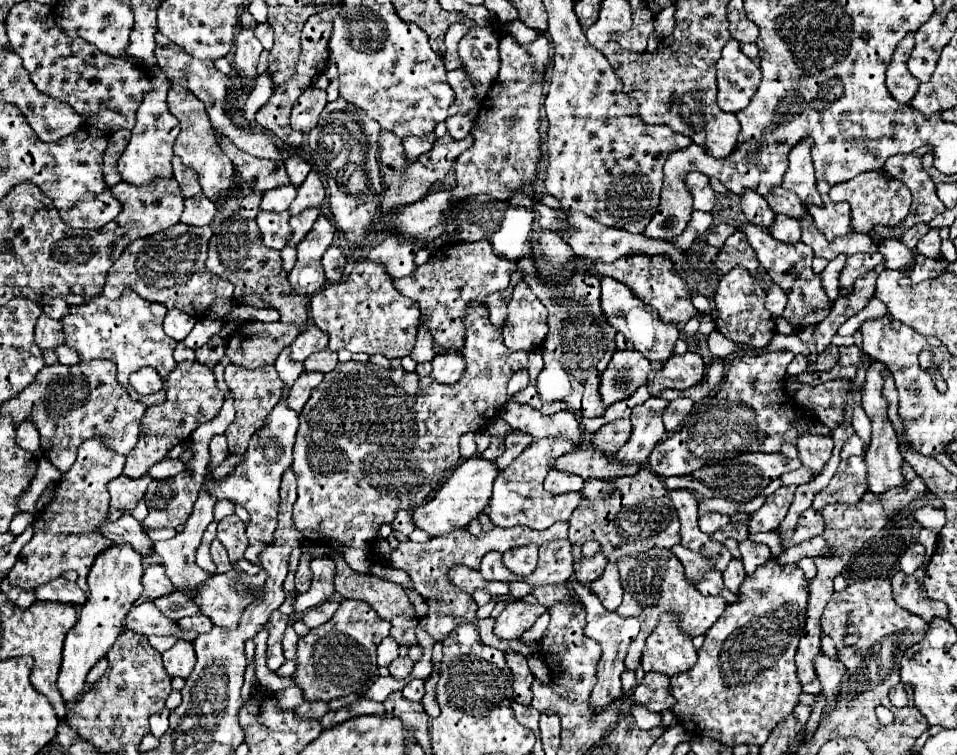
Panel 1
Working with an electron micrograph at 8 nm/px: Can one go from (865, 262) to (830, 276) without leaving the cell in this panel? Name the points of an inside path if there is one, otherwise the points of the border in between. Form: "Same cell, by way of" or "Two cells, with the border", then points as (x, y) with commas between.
Two cells, with the border (840, 287), (839, 276), (841, 275), (841, 270), (843, 269), (844, 263), (847, 261), (847, 257)

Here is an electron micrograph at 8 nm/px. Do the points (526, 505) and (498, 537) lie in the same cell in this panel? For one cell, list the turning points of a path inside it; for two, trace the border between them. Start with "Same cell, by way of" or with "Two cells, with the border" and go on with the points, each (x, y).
Two cells, with the border (495, 526), (503, 528), (524, 526), (533, 530), (543, 531), (557, 522), (569, 521)

